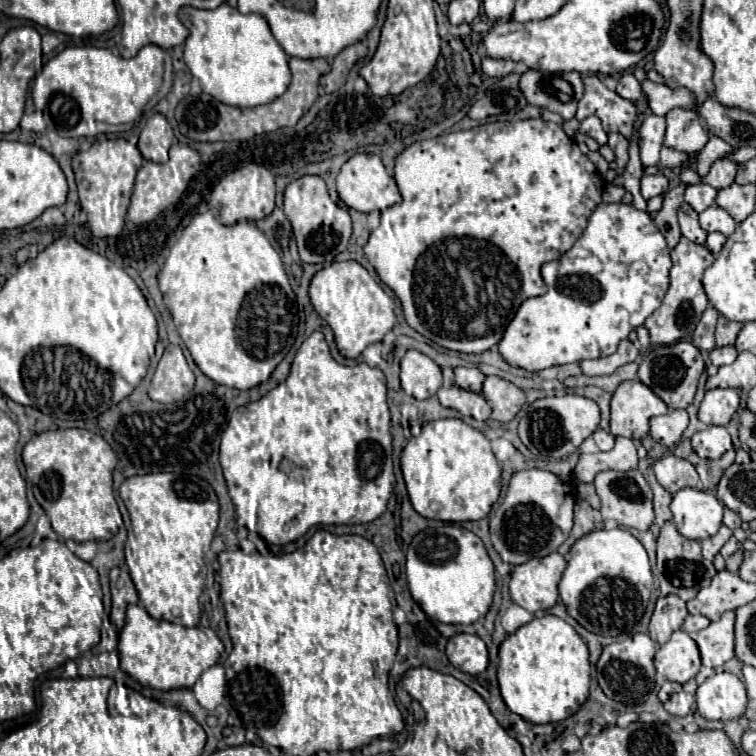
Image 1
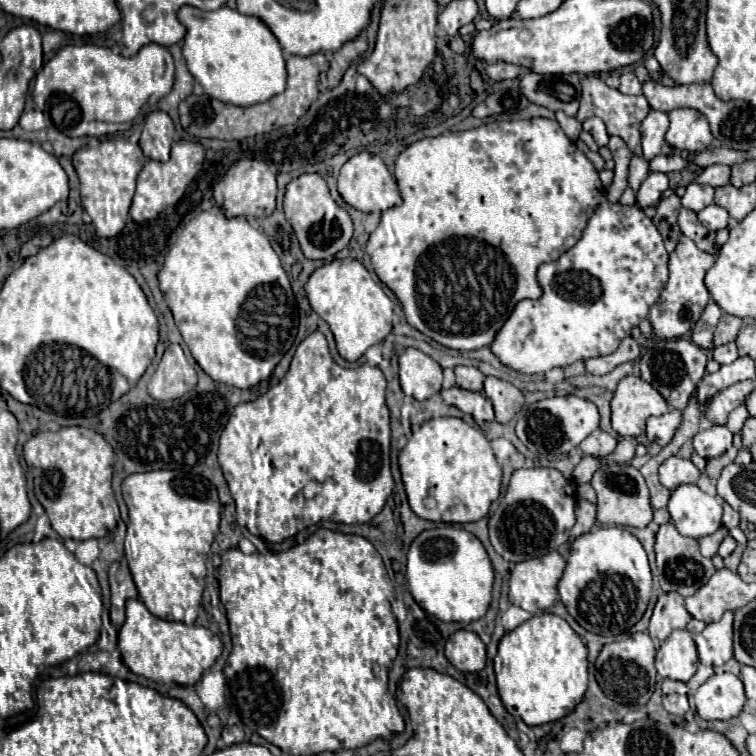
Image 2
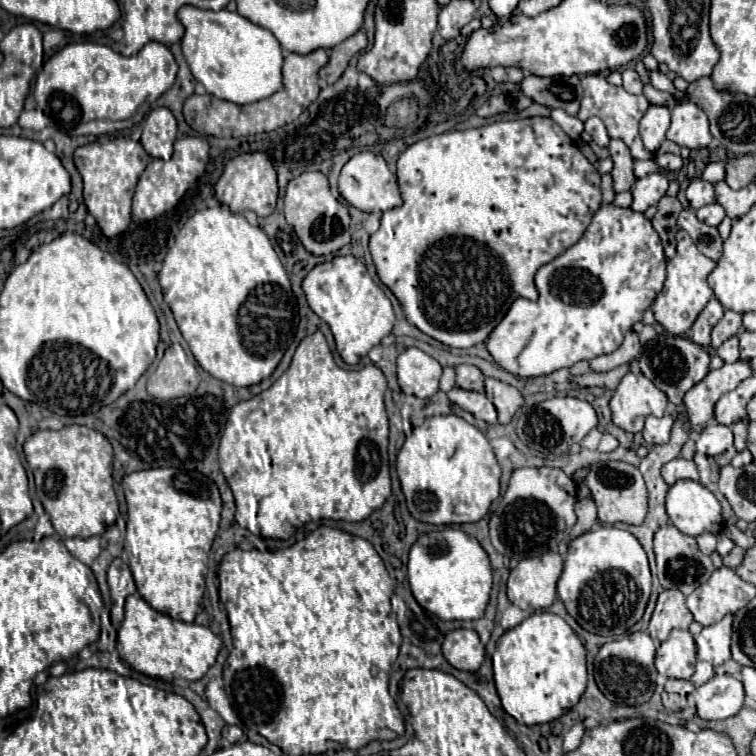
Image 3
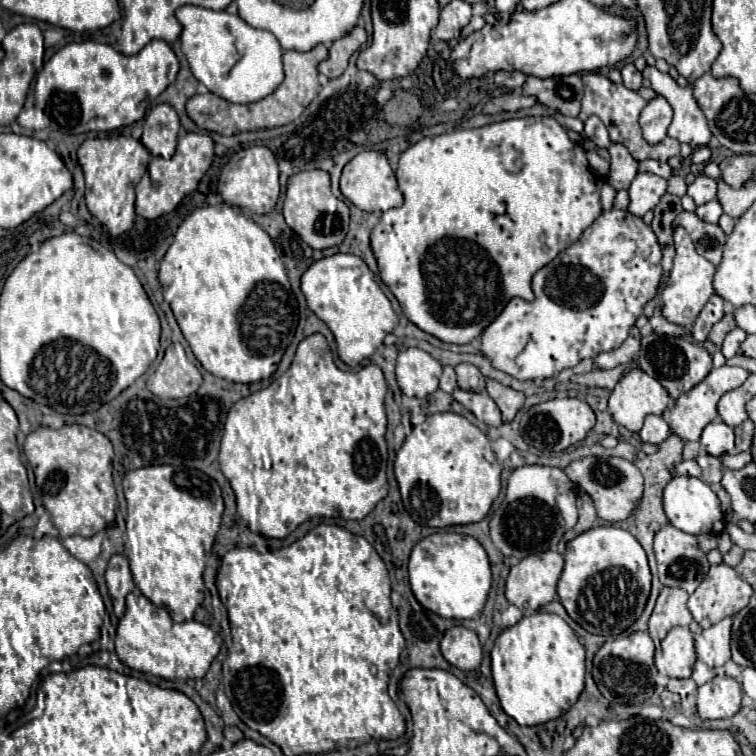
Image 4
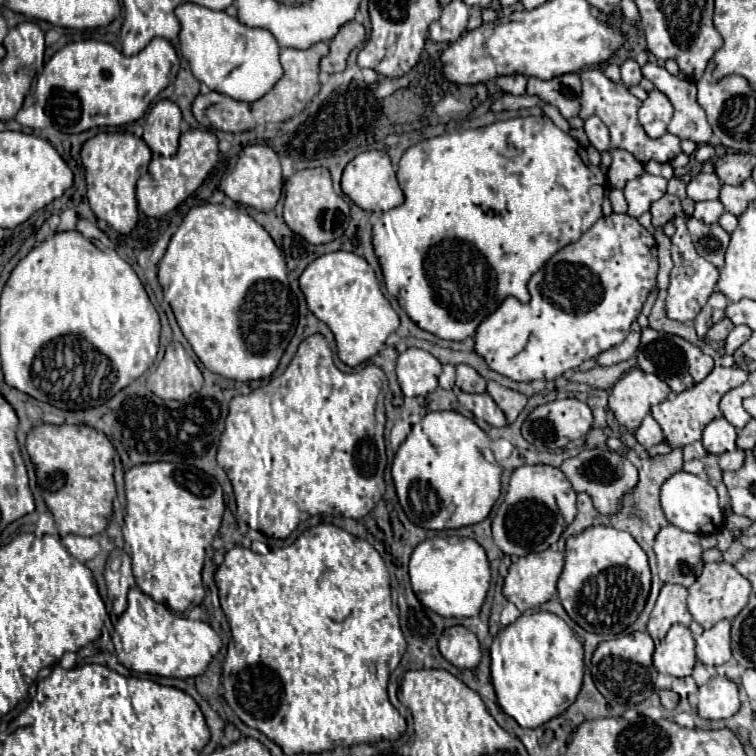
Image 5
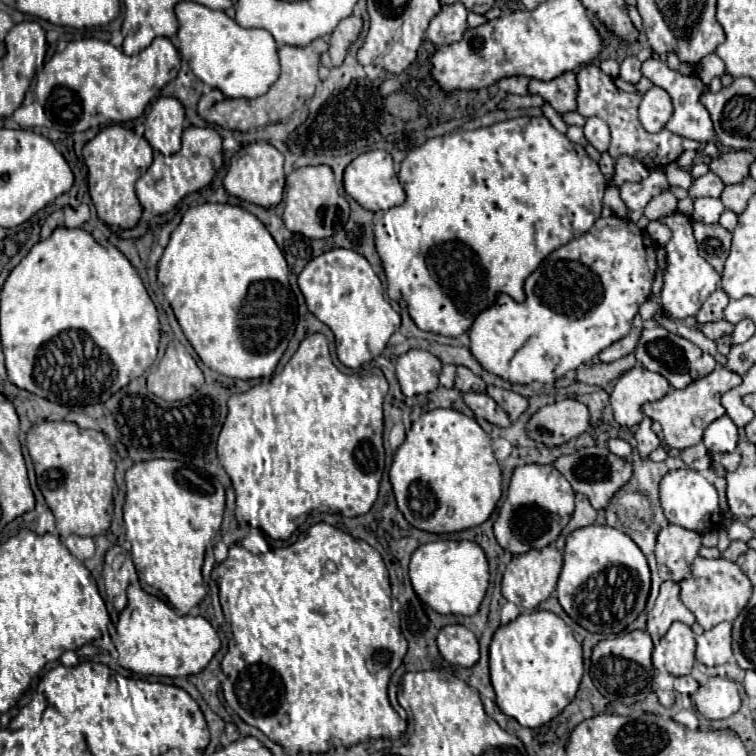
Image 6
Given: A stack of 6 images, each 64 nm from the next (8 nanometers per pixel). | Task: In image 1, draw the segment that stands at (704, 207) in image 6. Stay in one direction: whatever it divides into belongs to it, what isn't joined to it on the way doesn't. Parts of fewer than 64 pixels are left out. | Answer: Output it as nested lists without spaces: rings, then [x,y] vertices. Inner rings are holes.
[[[710,206],[700,214],[700,226],[706,232],[722,232],[726,236],[730,236],[736,228],[734,218],[720,206]]]

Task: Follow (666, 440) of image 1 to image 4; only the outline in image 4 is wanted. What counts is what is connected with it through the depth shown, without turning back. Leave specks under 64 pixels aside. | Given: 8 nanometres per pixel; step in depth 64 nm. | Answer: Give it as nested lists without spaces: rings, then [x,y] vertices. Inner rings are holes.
[[[646,416],[642,430],[638,432],[642,442],[662,444],[668,438],[668,424],[660,416]]]

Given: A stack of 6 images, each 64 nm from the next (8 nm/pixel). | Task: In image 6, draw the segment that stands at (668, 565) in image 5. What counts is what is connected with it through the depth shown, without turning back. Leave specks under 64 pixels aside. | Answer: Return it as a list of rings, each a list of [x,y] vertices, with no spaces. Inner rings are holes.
[[[668,524],[660,530],[656,542],[656,562],[662,580],[680,582],[688,576],[690,564],[702,548],[700,534],[676,524]]]

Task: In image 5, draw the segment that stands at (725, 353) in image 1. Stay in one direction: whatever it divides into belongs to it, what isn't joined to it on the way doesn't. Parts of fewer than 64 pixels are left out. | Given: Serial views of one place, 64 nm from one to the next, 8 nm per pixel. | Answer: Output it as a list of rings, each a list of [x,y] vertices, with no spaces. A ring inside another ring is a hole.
[[[740,324],[740,326],[734,326],[734,330],[728,334],[728,338],[726,338],[726,354],[734,354],[734,350],[738,348],[738,346],[742,346],[748,338],[750,338],[750,334],[752,334],[752,330],[750,328],[746,328],[746,324]]]

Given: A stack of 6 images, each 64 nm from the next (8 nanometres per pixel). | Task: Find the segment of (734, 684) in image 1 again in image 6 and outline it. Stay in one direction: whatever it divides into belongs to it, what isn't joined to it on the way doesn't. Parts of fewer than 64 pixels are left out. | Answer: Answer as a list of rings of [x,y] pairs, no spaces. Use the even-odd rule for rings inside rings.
[[[722,676],[708,678],[708,682],[700,686],[694,704],[698,712],[708,720],[728,718],[740,708],[738,688],[730,678],[722,678]]]

